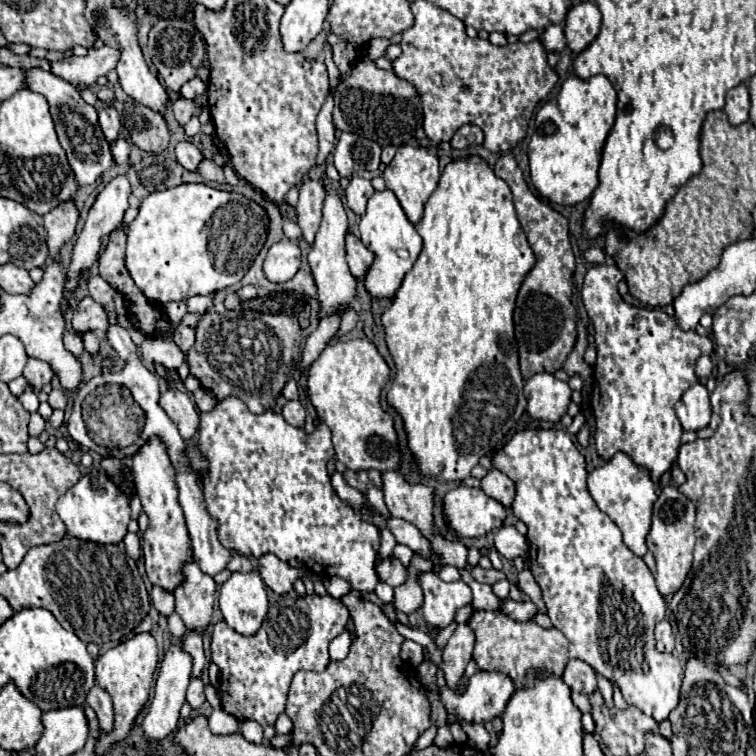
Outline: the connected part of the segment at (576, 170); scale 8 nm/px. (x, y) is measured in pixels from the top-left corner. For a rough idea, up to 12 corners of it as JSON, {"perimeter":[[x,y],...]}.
{"perimeter":[[602,74],[570,76],[538,110],[528,158],[540,196],[598,186],[616,118]]}

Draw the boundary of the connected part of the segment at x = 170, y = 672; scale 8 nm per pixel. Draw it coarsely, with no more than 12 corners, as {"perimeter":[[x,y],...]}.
{"perimeter":[[164,654],[142,732],[156,746],[174,732],[186,702],[192,660]]}

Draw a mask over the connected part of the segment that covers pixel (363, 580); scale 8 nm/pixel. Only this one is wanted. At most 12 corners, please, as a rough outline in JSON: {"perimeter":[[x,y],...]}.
{"perimeter":[[228,396],[198,448],[220,542],[372,592],[380,528],[330,428]]}

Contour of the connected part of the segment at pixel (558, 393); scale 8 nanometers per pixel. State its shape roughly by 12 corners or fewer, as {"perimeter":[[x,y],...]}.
{"perimeter":[[548,372],[524,384],[528,414],[558,422],[570,386]]}

